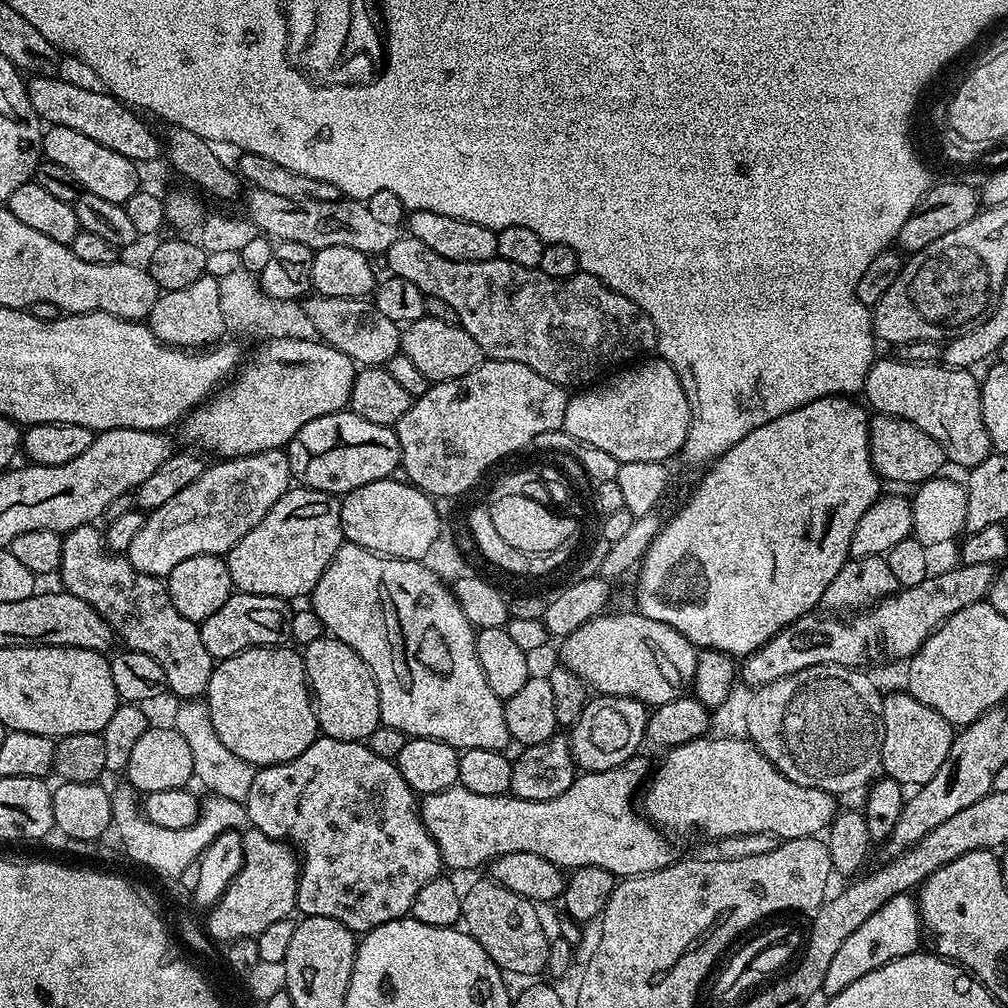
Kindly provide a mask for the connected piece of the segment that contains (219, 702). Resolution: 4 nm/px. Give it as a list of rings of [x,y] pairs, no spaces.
[[[292,646],[247,648],[237,656],[219,661],[212,670],[206,703],[210,710],[210,719],[214,722],[214,728],[223,745],[253,766],[290,762],[298,758],[298,754],[302,754],[306,746],[314,743],[318,735],[316,709],[308,687],[308,675],[304,672],[304,658]]]

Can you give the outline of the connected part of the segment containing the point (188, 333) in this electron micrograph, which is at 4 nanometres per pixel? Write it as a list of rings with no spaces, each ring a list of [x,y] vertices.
[[[210,275],[198,278],[198,282],[190,282],[190,286],[182,286],[182,290],[161,291],[154,302],[154,310],[150,310],[147,318],[148,329],[163,344],[178,348],[200,350],[205,346],[215,345],[226,336],[219,302],[218,280]]]

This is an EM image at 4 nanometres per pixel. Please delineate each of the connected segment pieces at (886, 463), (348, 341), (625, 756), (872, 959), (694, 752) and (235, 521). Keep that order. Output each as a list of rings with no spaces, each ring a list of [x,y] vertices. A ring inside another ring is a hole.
[[[876,414],[871,417],[868,426],[872,464],[881,481],[893,480],[896,484],[912,484],[919,486],[927,480],[939,477],[945,470],[946,457],[942,446],[934,442],[926,430],[918,430],[914,422],[906,422],[902,418]]]
[[[314,294],[305,299],[304,307],[315,333],[332,348],[346,353],[357,365],[381,367],[387,365],[388,360],[399,352],[399,325],[386,318],[369,299],[330,298]]]
[[[593,695],[589,699],[588,704],[582,710],[582,714],[578,718],[576,724],[570,728],[570,743],[572,745],[572,757],[576,763],[577,769],[581,773],[585,772],[601,772],[602,770],[610,770],[614,766],[624,764],[627,760],[631,760],[637,755],[636,748],[646,740],[648,731],[648,713],[649,705],[643,704],[640,700],[634,698],[626,698],[625,696],[602,696]]]
[[[911,895],[895,896],[882,906],[882,910],[874,910],[846,942],[834,953],[833,960],[826,970],[826,982],[822,992],[825,997],[837,996],[846,990],[846,986],[858,982],[870,970],[878,970],[890,962],[917,951],[922,944],[922,925],[920,922],[920,905]],[[912,899],[912,900],[911,900]]]
[[[714,736],[691,740],[677,748],[667,749],[663,753],[664,761],[657,768],[655,765],[642,792],[642,812],[657,828],[673,837],[692,836],[697,832],[698,835],[705,836],[705,841],[708,842],[722,840],[734,834],[769,832],[777,841],[783,842],[816,836],[820,831],[823,833],[835,819],[838,806],[837,797],[833,793],[790,782],[790,778],[783,776],[747,738],[735,740],[732,736]]]
[[[279,448],[209,463],[202,478],[147,513],[142,530],[130,542],[127,558],[142,574],[167,578],[186,558],[224,556],[266,518],[270,506],[288,492],[293,480],[287,451]]]

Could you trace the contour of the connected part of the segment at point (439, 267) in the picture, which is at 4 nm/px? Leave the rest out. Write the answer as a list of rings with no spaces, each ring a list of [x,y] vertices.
[[[401,234],[398,242],[390,246],[386,253],[387,260],[387,271],[391,275],[414,282],[425,297],[442,298],[442,302],[450,305],[460,327],[470,334],[470,338],[474,338],[474,342],[478,342],[481,353],[487,359],[522,362],[522,366],[530,366],[530,370],[542,374],[542,378],[550,378],[550,382],[565,390],[579,390],[591,385],[612,370],[607,368],[614,367],[619,360],[635,361],[632,360],[635,356],[643,357],[656,347],[654,322],[650,322],[644,311],[630,302],[630,298],[610,290],[598,278],[582,271],[559,280],[550,278],[550,274],[541,272],[539,268],[518,266],[499,258],[482,262],[451,260],[442,258],[442,254],[434,254],[430,246],[407,234]]]

